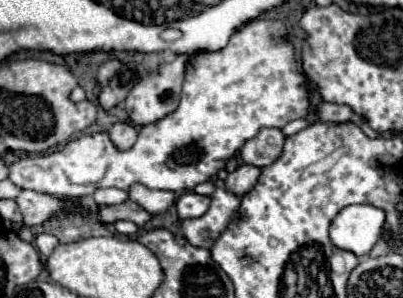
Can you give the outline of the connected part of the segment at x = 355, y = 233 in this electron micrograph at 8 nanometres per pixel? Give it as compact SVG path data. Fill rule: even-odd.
M352 204L338 212L330 226L334 246L354 252L356 256L370 254L372 246L382 238L386 212L370 204Z

